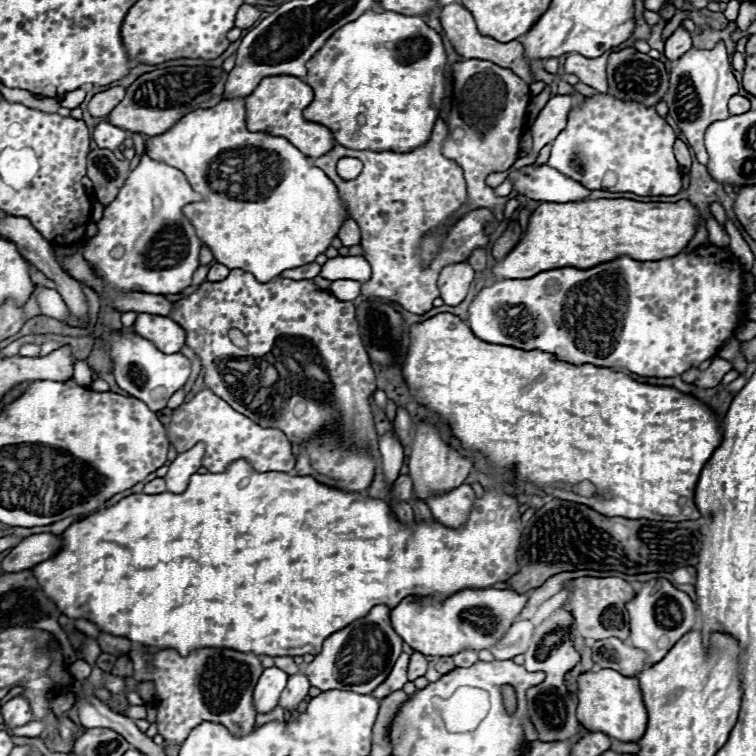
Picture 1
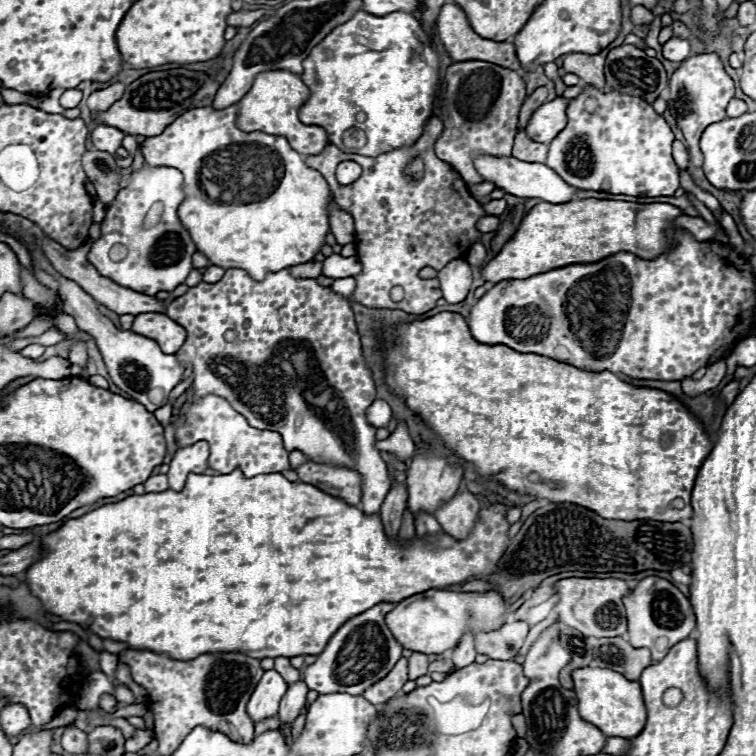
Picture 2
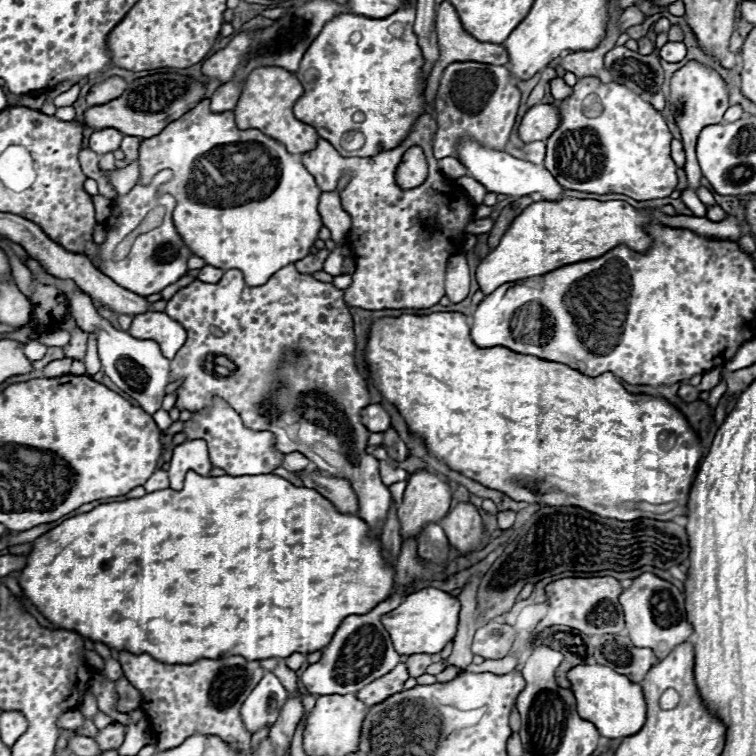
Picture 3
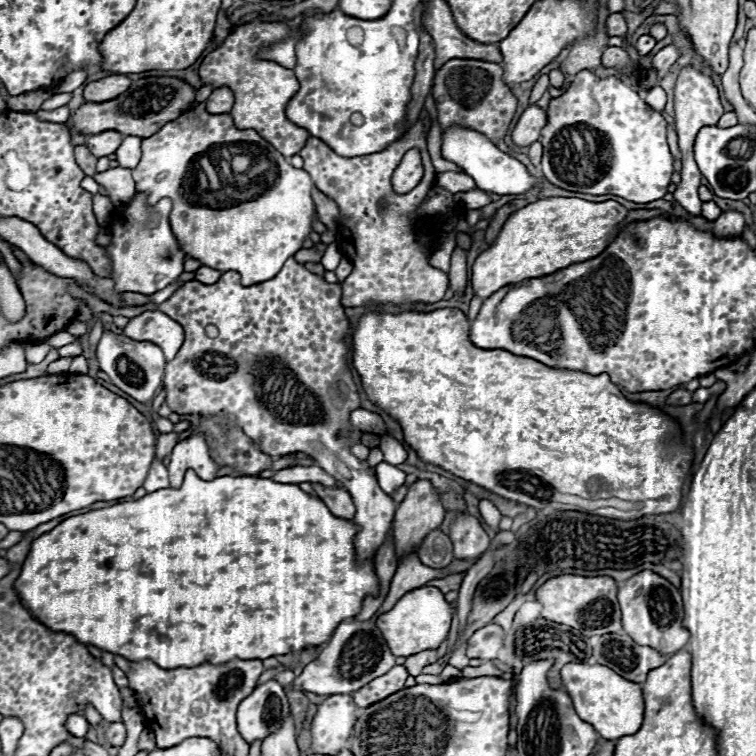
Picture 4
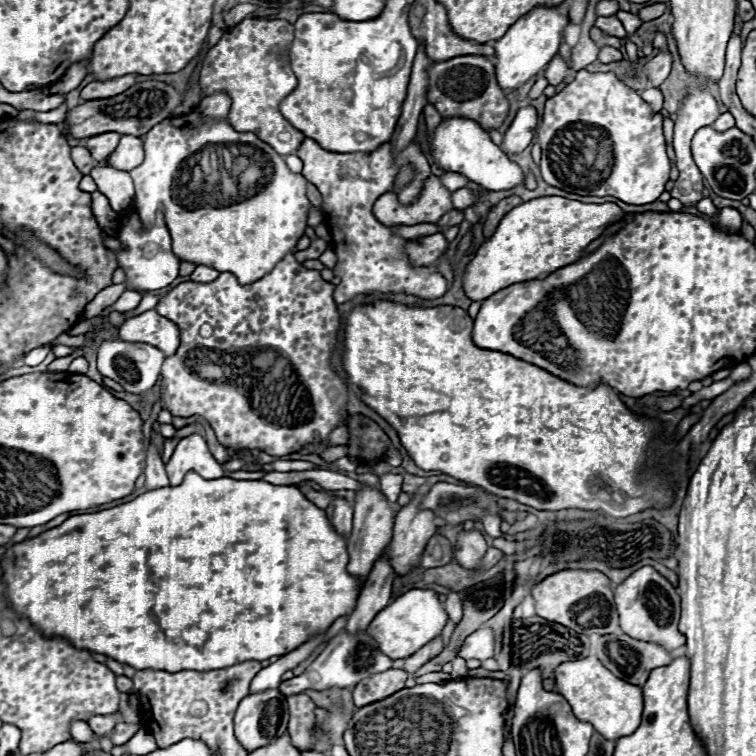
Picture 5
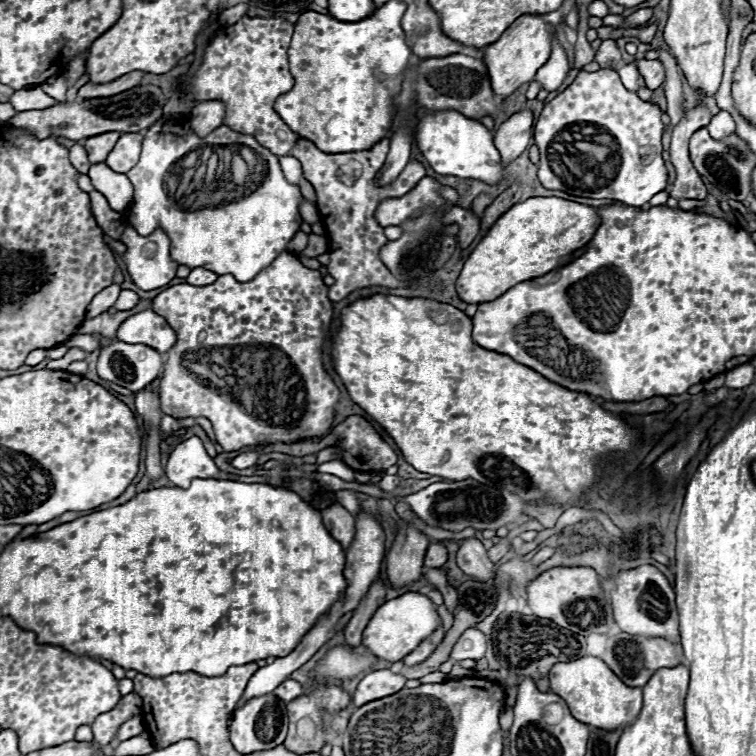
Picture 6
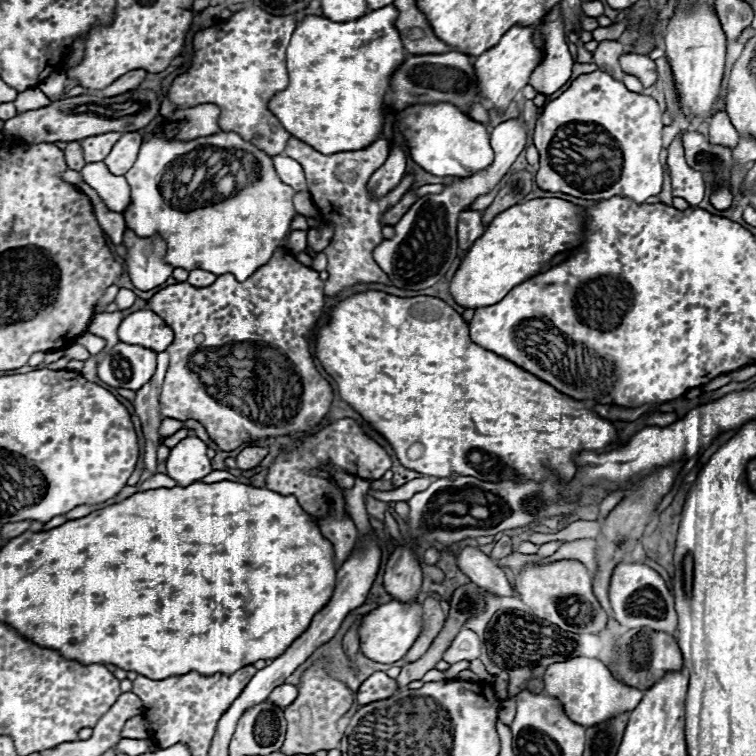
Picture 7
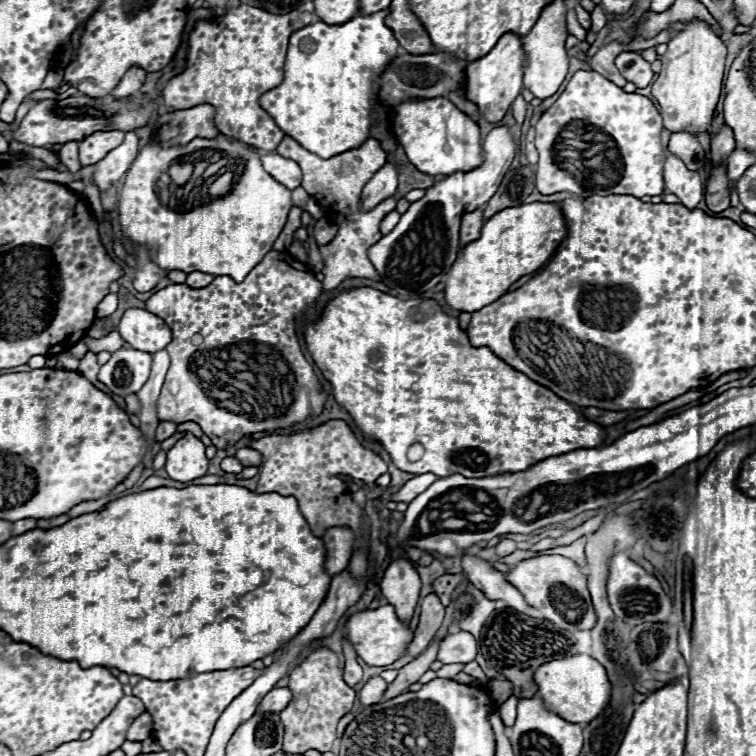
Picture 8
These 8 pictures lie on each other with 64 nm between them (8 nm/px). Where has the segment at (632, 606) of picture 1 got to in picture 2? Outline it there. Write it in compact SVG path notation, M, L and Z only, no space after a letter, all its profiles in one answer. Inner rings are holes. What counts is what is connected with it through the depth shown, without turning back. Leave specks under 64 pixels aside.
M648 576L640 580L638 586L624 598L624 606L628 616L630 644L634 648L648 648L654 662L662 660L674 644L688 638L690 632L696 628L694 610L688 596L684 596L672 582L658 576Z

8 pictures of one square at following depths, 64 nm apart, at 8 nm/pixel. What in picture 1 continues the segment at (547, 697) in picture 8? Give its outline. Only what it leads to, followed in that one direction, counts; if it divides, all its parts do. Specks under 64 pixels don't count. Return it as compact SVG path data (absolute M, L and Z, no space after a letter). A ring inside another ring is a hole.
M604 668L598 672L584 672L578 676L578 720L592 732L604 732L620 742L638 742L648 724L638 678L622 676L616 670Z

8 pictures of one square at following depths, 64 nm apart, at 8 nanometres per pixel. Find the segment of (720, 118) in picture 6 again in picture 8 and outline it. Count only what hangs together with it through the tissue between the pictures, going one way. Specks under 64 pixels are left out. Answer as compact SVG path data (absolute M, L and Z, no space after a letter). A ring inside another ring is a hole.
M722 124L720 130L712 136L712 160L720 162L724 156L730 156L734 148L736 148L734 134L726 124Z

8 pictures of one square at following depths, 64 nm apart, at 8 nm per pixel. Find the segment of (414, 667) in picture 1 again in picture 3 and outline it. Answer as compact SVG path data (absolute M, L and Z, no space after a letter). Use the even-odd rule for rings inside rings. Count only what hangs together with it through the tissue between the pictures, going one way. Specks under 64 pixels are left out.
M412 654L406 660L406 666L410 677L417 678L426 672L426 668L433 663L430 654Z

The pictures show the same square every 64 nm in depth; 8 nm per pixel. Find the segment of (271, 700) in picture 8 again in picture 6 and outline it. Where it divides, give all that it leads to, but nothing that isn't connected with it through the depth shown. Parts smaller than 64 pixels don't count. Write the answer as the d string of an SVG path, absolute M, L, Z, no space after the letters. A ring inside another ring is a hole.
M284 680L284 682L274 690L274 694L276 694L280 700L290 702L290 700L294 700L294 698L300 696L300 688L302 688L300 682L296 682L296 680Z

